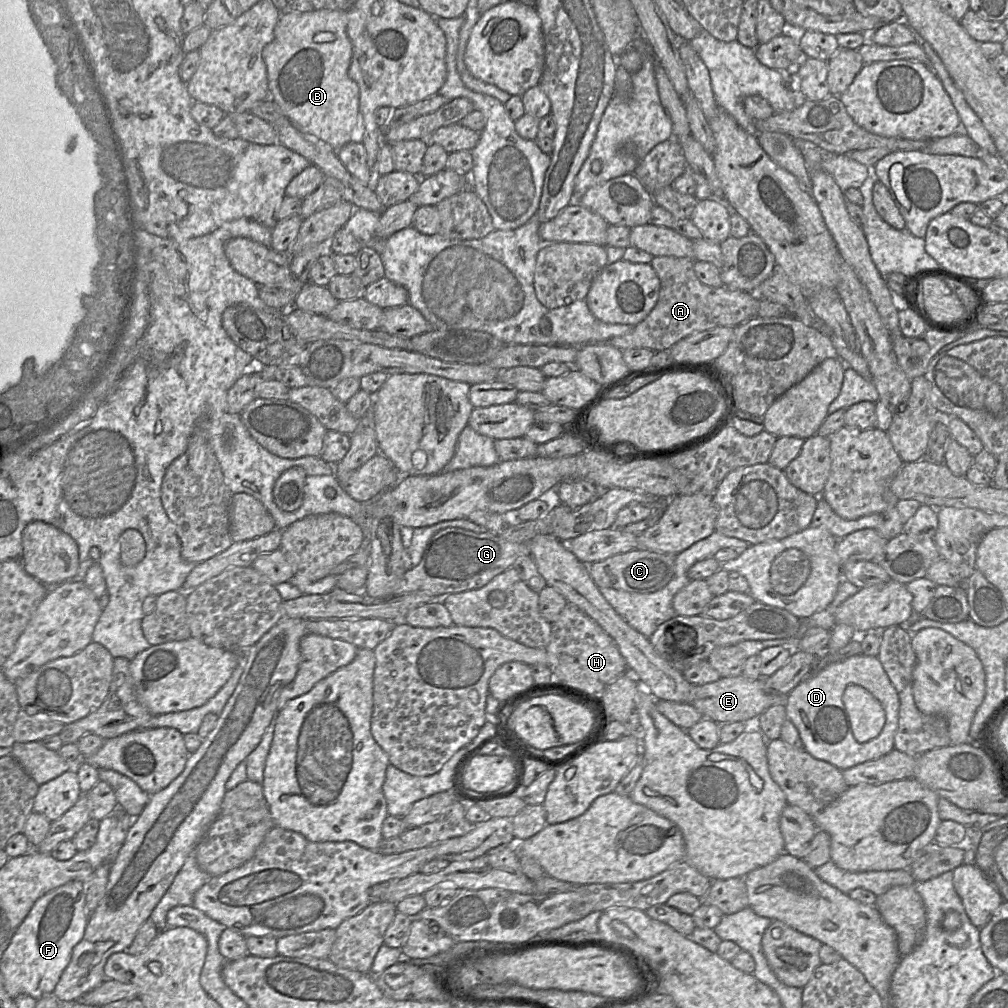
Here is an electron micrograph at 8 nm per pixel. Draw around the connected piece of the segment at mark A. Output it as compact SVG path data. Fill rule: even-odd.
M662 256L662 257L654 257L650 263L650 265L655 270L659 281L660 281L660 290L659 290L659 296L656 305L651 310L651 312L646 316L644 320L642 320L640 323L634 326L633 330L625 335L614 337L609 339L607 342L597 342L597 343L609 343L615 348L618 348L619 350L626 350L626 349L632 349L632 348L648 348L650 350L653 350L654 352L662 351L662 350L669 350L671 346L673 346L676 342L679 340L691 335L695 332L701 332L705 330L709 330L715 327L736 327L740 324L743 324L744 322L751 320L753 318L756 318L758 315L759 305L760 305L760 298L756 293L751 292L745 292L745 291L739 291L739 290L730 290L725 288L724 286L721 287L711 287L702 284L698 278L695 275L693 266L694 266L694 259L690 258L679 258L679 257L672 257L672 256Z

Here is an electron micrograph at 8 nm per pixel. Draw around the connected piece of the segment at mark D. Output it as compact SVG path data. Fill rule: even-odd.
M858 654L814 671L786 696L785 707L787 718L798 729L804 749L813 757L829 762L840 770L880 758L894 749L900 701L877 656ZM849 684L867 689L880 701L886 712L886 722L881 733L867 742L859 742L854 738L849 715L842 700L844 690Z

